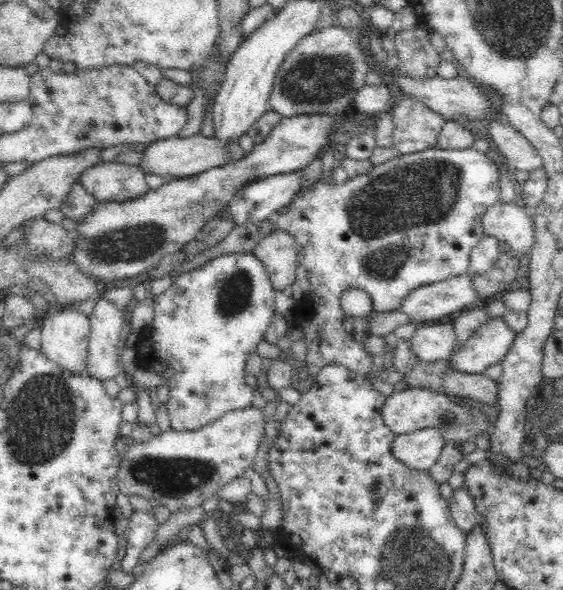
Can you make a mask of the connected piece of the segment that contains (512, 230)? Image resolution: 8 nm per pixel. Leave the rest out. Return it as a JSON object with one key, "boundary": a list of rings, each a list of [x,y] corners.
{"boundary":[[[496,202],[483,214],[485,234],[508,245],[508,250],[526,259],[535,244],[535,229],[530,211],[521,202]]]}

